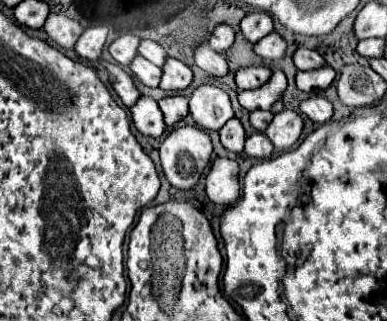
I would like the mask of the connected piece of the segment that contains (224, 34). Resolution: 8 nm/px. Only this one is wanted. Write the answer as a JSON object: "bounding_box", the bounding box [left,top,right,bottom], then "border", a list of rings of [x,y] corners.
{"bounding_box":[209,25,235,53],"border":[[[217,25],[209,37],[209,45],[217,51],[217,53],[223,53],[225,49],[229,49],[229,45],[233,43],[235,39],[235,33],[229,25]]]}

